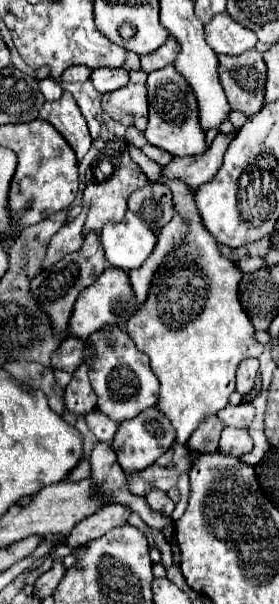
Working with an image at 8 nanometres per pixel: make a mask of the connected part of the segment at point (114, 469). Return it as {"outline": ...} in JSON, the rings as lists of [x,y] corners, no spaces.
{"outline":[[[97,442],[93,452],[91,452],[91,478],[97,482],[101,490],[111,490],[111,502],[119,502],[129,506],[133,512],[137,512],[143,522],[155,530],[163,530],[169,518],[161,516],[159,512],[153,512],[151,506],[147,504],[145,498],[137,498],[127,490],[127,476],[121,470],[117,456],[107,442]]]}

